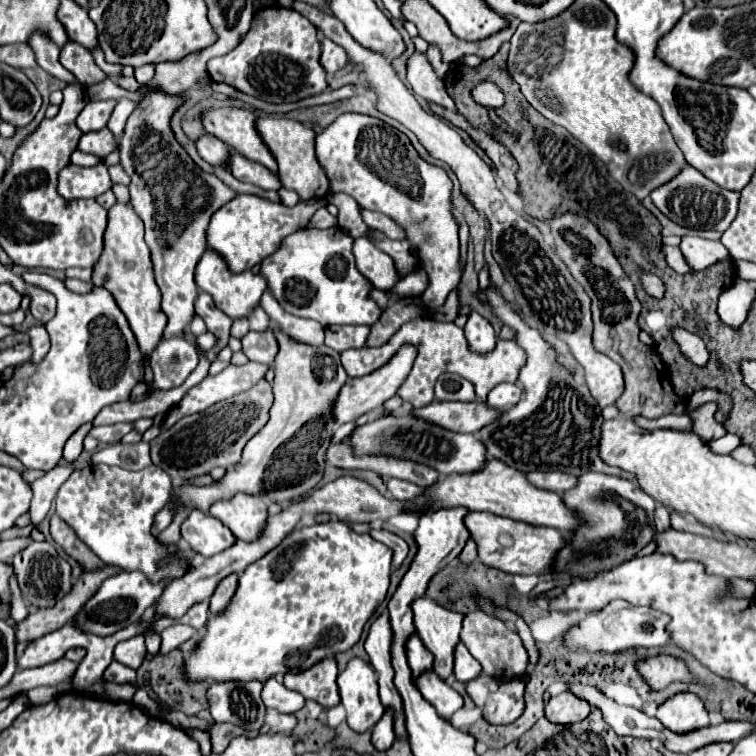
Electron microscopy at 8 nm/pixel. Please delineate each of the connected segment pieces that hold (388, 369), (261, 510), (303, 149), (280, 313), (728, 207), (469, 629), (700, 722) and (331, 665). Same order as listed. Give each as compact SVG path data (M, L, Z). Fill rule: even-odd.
M404 344L396 352L396 356L392 356L388 360L388 364L384 364L384 368L378 368L376 372L370 372L368 376L362 376L362 378L348 378L348 382L342 386L342 390L336 398L336 406L334 406L336 422L344 424L344 422L350 422L350 420L356 420L362 414L370 412L372 408L382 406L388 398L392 398L398 392L400 384L404 384L404 380L408 378L410 370L412 370L412 364L414 364L414 358L416 358L416 352L418 352L416 346Z
M236 494L232 500L220 500L212 504L210 514L226 524L238 540L252 542L260 538L266 524L266 504L260 496Z
M258 118L256 128L270 148L270 152L276 156L278 168L280 168L280 180L284 188L294 190L300 197L300 200L310 200L310 198L326 198L330 192L330 180L318 164L315 154L314 130L308 128L302 122L288 120L288 118Z
M269 291L262 294L260 306L268 314L272 326L278 326L292 340L302 340L304 344L312 344L312 346L324 344L324 326L322 324L318 324L314 320L306 320L306 318L296 318L296 316L284 312Z
M686 166L674 180L670 180L668 184L656 188L650 194L650 198L652 198L652 202L656 204L656 208L662 214L666 214L672 222L676 222L680 226L698 228L698 230L720 230L720 232L724 232L732 224L732 220L736 218L740 192L724 190L724 188L712 184L712 180L702 176L696 168Z
M474 610L474 612L466 614L466 618L464 618L460 640L470 650L470 654L482 664L484 674L498 678L498 680L512 680L512 678L526 676L530 656L518 636L518 632L512 630L506 622L502 622L490 614L484 614L482 610Z
M678 692L666 698L656 712L656 718L672 732L690 732L710 724L708 710L694 692Z
M330 656L328 660L320 660L320 664L314 664L304 672L288 672L284 676L284 686L288 690L300 692L306 700L318 702L320 706L324 706L324 710L330 710L340 704L336 676L336 660Z

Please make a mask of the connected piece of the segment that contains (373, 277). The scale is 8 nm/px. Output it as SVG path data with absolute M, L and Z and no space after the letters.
M364 238L354 240L354 256L356 256L358 270L364 276L368 276L368 280L376 288L386 290L386 288L392 288L400 280L394 260L382 250L376 250L368 240Z

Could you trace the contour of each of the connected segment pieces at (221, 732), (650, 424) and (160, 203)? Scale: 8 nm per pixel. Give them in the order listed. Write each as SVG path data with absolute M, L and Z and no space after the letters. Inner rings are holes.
M212 724L210 726L210 738L212 738L212 752L220 754L228 748L230 740L234 736L240 736L240 734L248 734L244 728L240 726L234 726L234 724Z
M636 416L634 422L642 428L648 430L656 430L656 428L678 428L678 430L690 430L692 428L692 420L688 416L664 416L658 420L648 420L642 416Z
M140 84L138 90L142 90L144 94L136 102L136 112L132 112L130 118L126 120L124 138L120 140L120 160L124 172L132 178L130 204L146 226L146 244L152 252L156 284L160 286L162 292L162 310L168 316L164 338L170 338L170 336L180 336L194 316L194 300L198 294L198 286L194 282L194 268L206 250L206 230L210 224L210 216L220 206L230 202L236 196L236 192L230 190L220 178L216 178L216 174L208 174L200 166L196 166L194 160L188 156L188 152L176 140L170 128L170 118L182 106L184 98L168 96L168 92L160 92L158 88L150 88L148 84Z

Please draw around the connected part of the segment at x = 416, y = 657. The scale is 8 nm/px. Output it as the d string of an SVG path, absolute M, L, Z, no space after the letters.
M416 634L406 644L406 656L408 656L408 664L412 668L414 682L418 680L418 676L432 670L432 666L434 666L434 656L428 652L428 648L424 648L422 640Z

